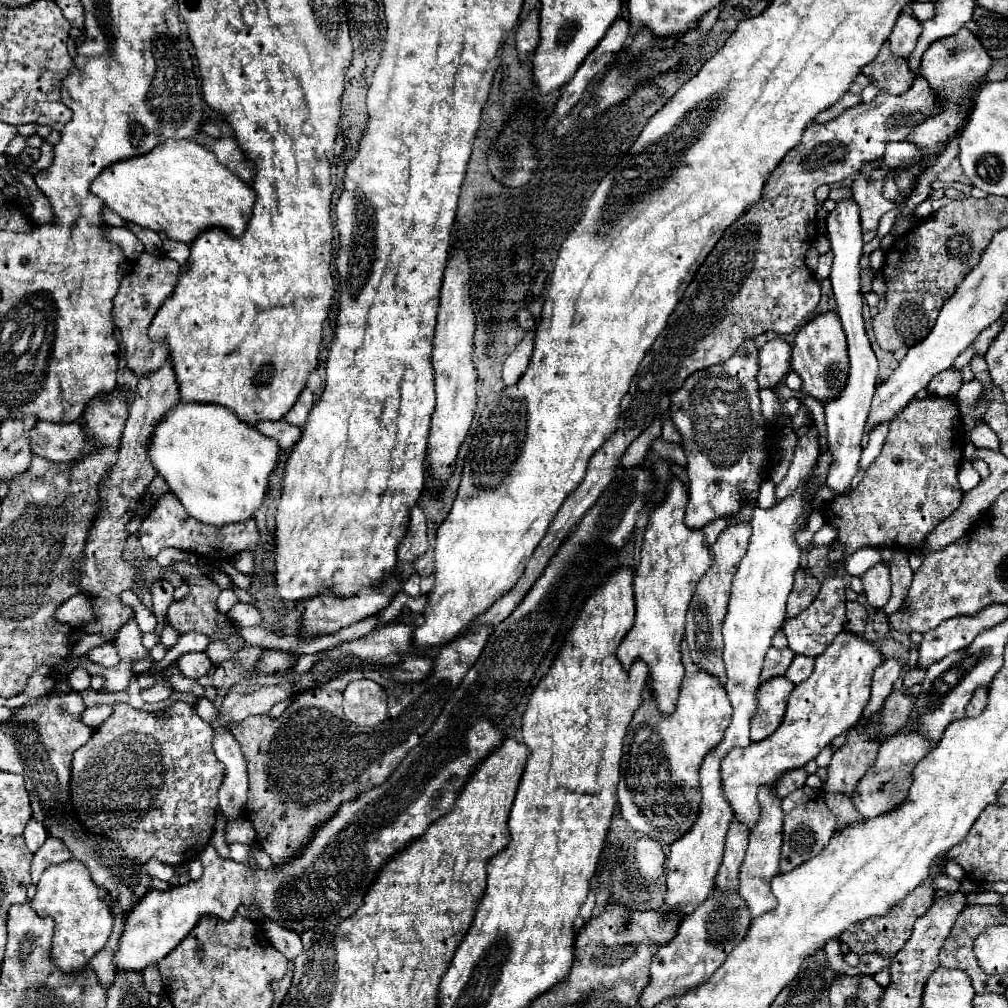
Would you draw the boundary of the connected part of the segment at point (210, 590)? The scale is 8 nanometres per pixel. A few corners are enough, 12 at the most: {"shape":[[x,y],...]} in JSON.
{"shape":[[203,574],[185,578],[187,598],[169,606],[169,626],[211,636],[235,628],[217,612],[221,588]]}

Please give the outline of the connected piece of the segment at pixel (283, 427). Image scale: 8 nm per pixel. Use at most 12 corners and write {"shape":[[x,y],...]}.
{"shape":[[285,420],[259,422],[257,430],[291,450],[302,430]]}

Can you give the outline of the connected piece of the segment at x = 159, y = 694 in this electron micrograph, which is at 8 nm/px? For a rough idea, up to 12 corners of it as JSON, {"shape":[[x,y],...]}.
{"shape":[[159,680],[153,688],[143,690],[145,702],[161,702],[173,694],[169,680]]}

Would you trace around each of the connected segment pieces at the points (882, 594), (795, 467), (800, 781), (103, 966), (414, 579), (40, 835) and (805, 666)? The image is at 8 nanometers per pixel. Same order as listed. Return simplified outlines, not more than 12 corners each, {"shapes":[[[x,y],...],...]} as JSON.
{"shapes":[[[873,566],[861,576],[869,606],[883,608],[891,598],[889,570]],[[815,426],[799,438],[789,472],[775,488],[783,500],[811,472],[819,456]],[[803,768],[787,772],[777,784],[779,798],[803,788],[807,774]],[[115,924],[105,948],[97,952],[89,966],[109,990],[115,978],[113,956],[119,948],[123,926]],[[413,574],[403,584],[403,592],[413,598],[421,596],[419,576]],[[31,818],[25,826],[25,842],[37,852],[47,840],[43,824]],[[795,656],[785,674],[793,684],[811,676],[809,656]]]}

